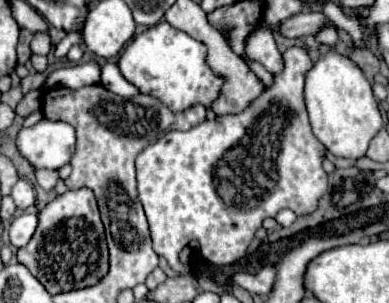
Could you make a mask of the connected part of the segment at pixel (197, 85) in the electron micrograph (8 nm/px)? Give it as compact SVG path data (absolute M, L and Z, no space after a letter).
M159 23L137 35L119 57L121 75L139 87L141 93L159 97L171 111L185 111L187 107L201 103L205 107L219 95L223 79L213 75L205 63L207 49L203 43L195 41L187 33L171 27L169 23Z

